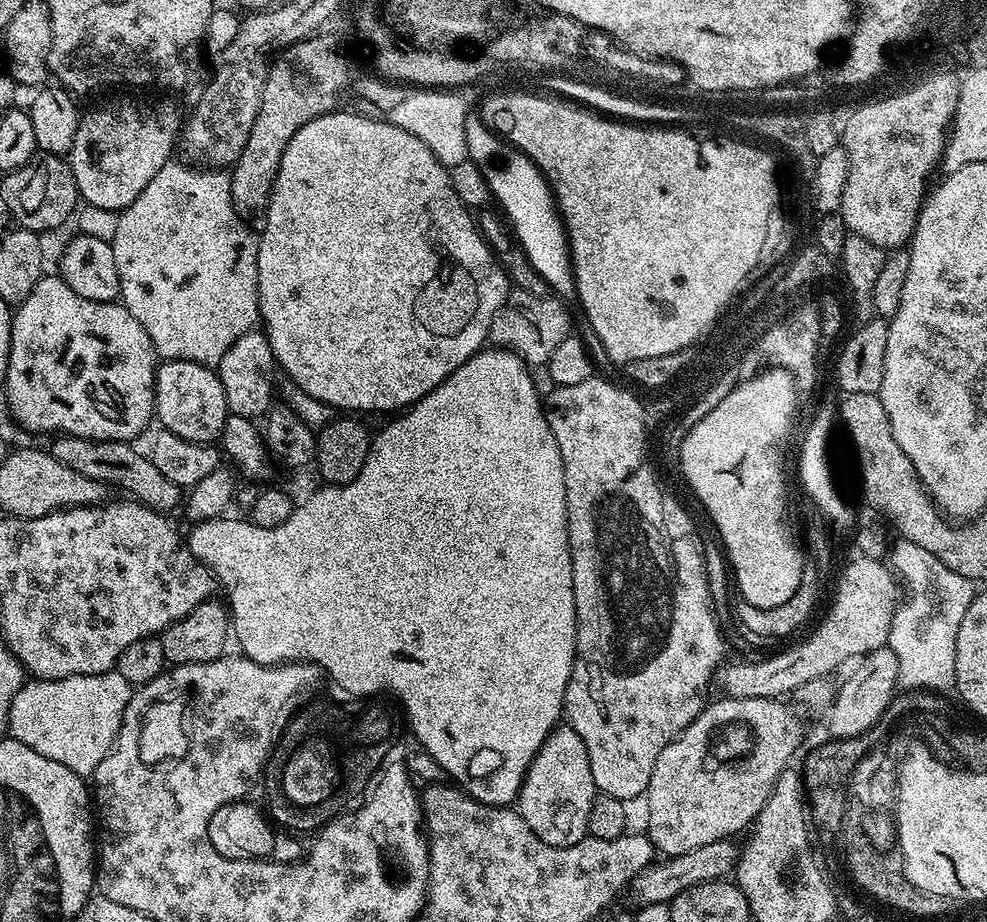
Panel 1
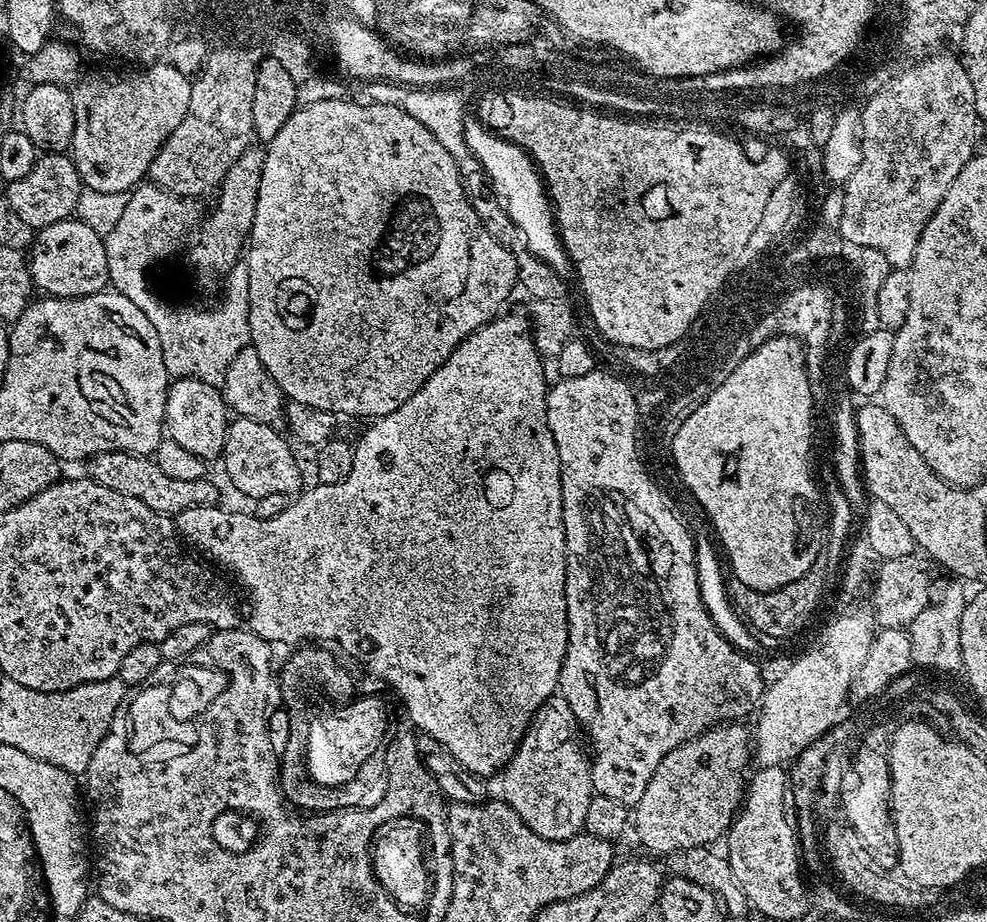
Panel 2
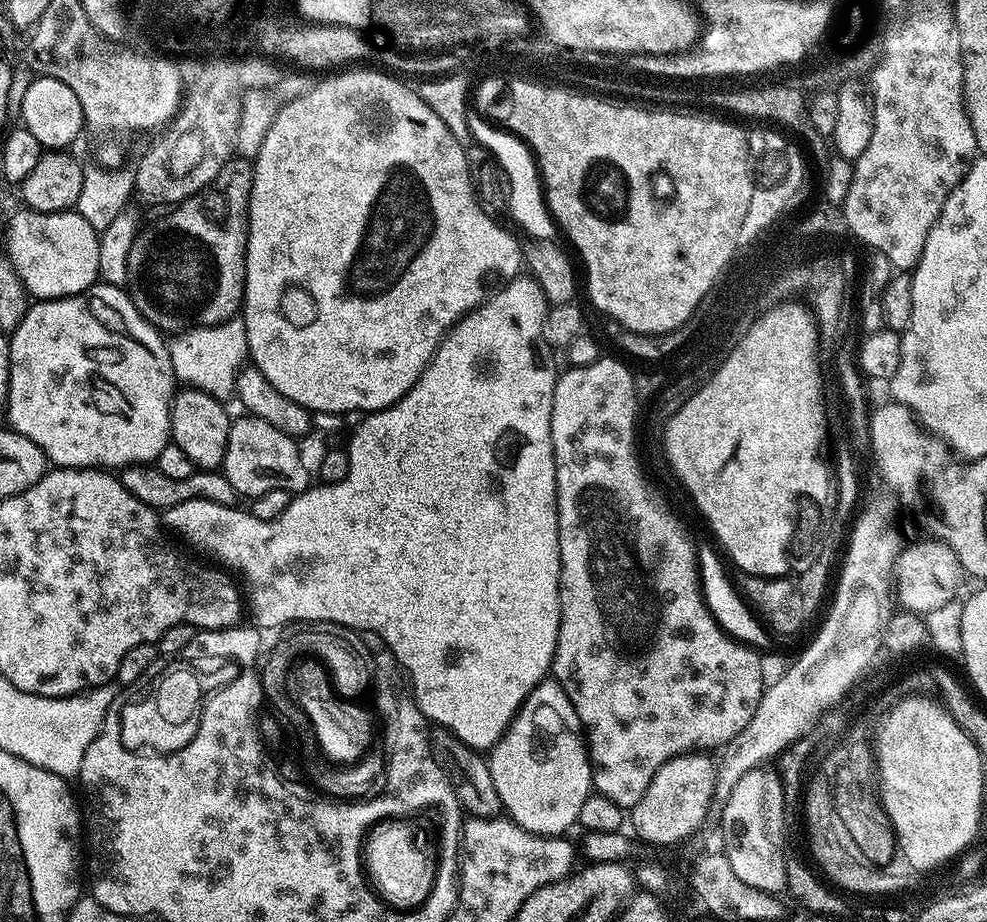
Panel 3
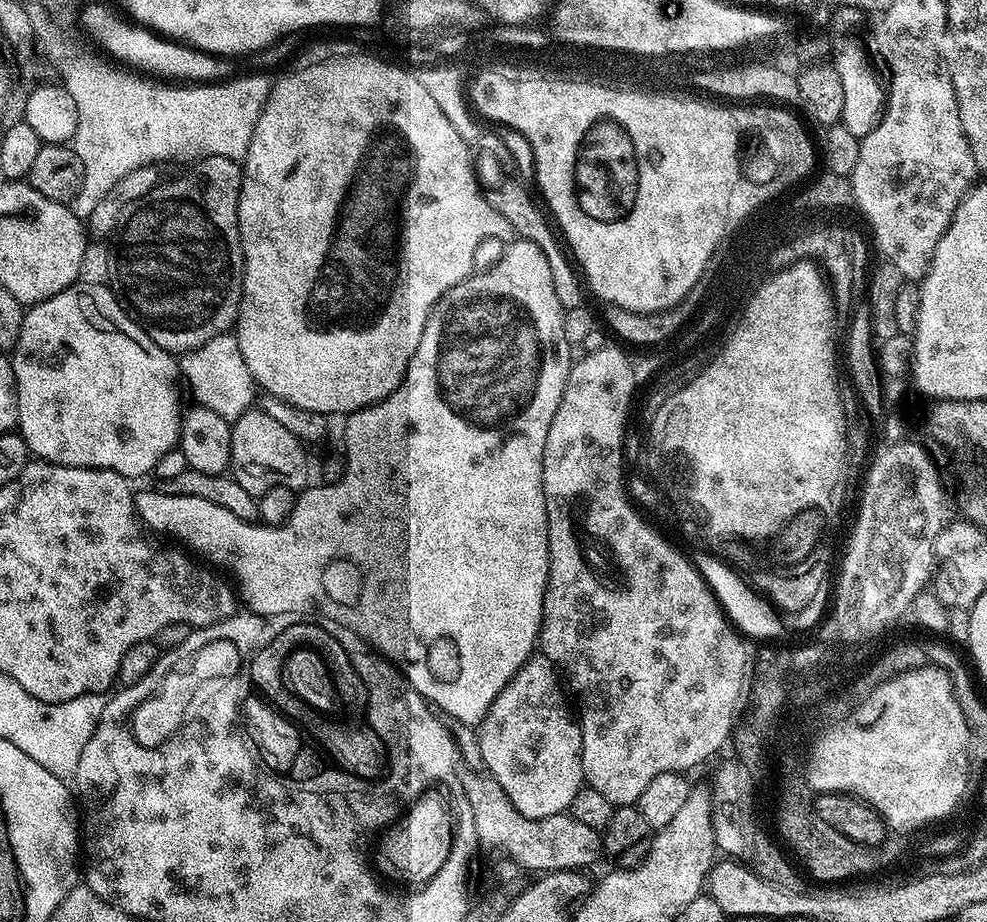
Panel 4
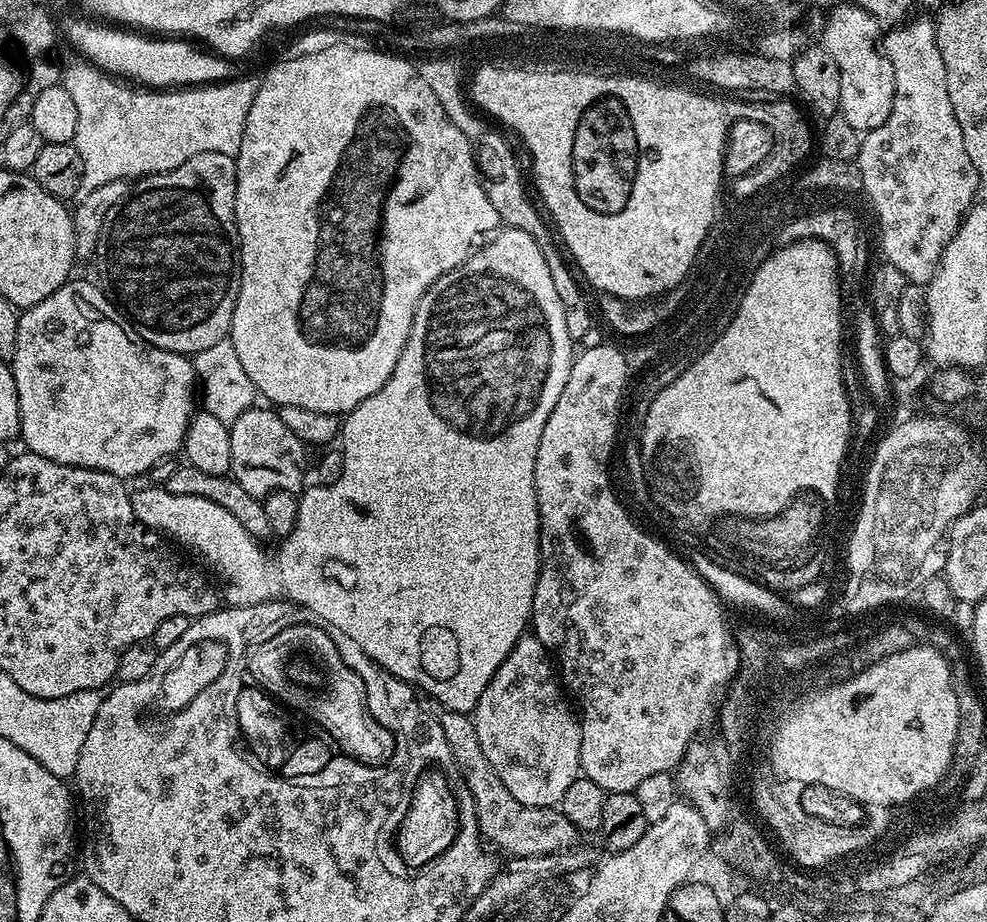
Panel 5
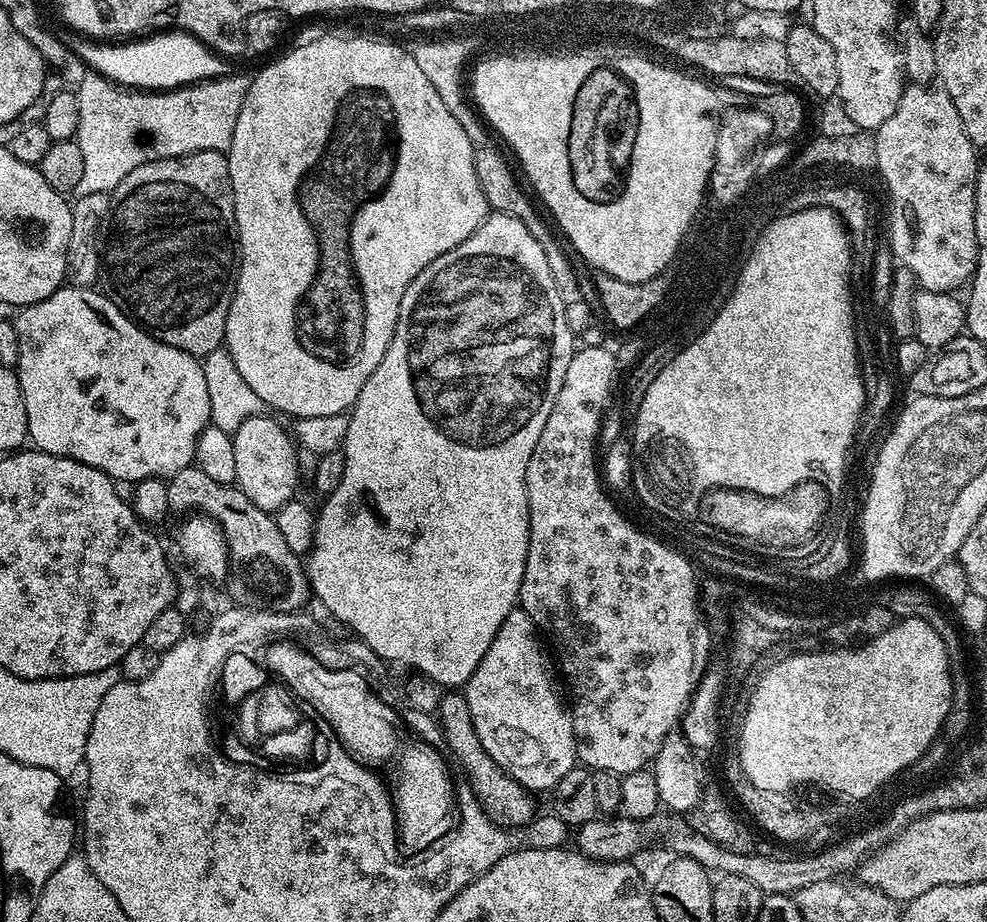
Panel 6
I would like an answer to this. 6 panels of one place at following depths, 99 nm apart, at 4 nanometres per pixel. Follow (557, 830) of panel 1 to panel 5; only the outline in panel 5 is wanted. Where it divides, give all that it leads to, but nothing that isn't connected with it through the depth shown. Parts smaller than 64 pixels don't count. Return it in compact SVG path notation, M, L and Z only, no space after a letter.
M525 634L518 638L510 654L498 666L494 678L482 690L480 701L476 703L470 719L476 727L478 746L490 762L490 766L502 778L506 790L526 806L555 808L559 805L562 794L581 775L580 771L580 722L568 709L564 701L565 689L558 679L553 657L535 634Z

